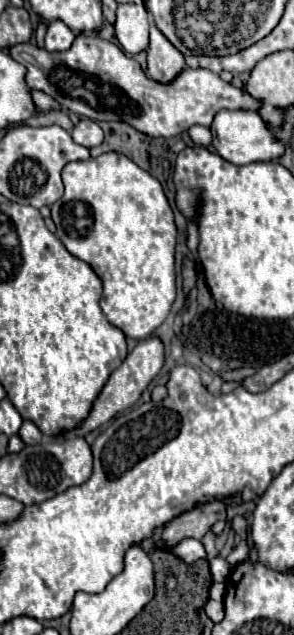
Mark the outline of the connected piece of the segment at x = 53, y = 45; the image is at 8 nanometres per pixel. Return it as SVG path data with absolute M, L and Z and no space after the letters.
M51 21L47 25L47 35L45 35L45 49L49 53L53 51L67 51L73 43L75 35L73 31L63 23L63 21Z

